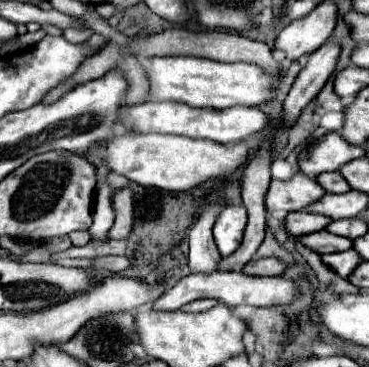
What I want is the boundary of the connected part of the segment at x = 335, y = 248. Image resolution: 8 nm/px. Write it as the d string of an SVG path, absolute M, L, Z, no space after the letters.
M318 231L318 233L310 233L300 237L300 241L310 247L312 251L324 255L324 253L340 253L346 249L352 249L352 241L340 235L332 235L328 231Z

